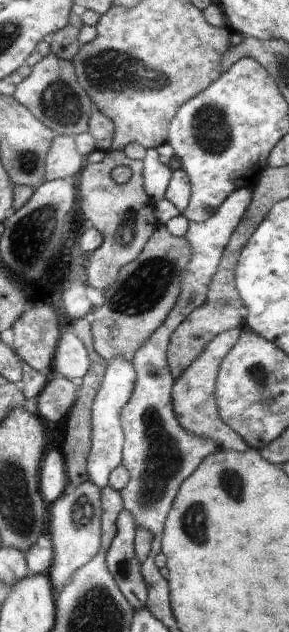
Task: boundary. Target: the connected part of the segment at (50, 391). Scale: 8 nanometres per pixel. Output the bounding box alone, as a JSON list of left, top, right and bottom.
[38,377,76,423]

